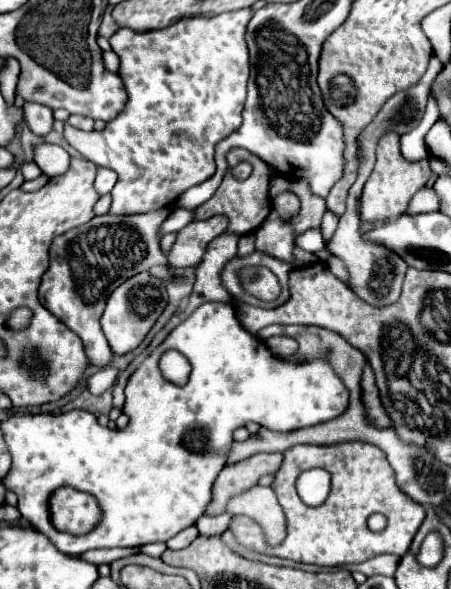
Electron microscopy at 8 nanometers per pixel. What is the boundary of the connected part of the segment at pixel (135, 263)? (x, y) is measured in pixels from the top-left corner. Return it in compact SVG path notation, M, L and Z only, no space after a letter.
M161 208L135 216L95 216L85 226L77 226L57 236L51 244L51 266L41 278L39 300L65 326L75 330L75 334L83 340L85 354L93 366L105 368L113 358L113 352L99 324L107 296L133 274L157 264L169 264L159 248L157 234L167 214L169 210Z

